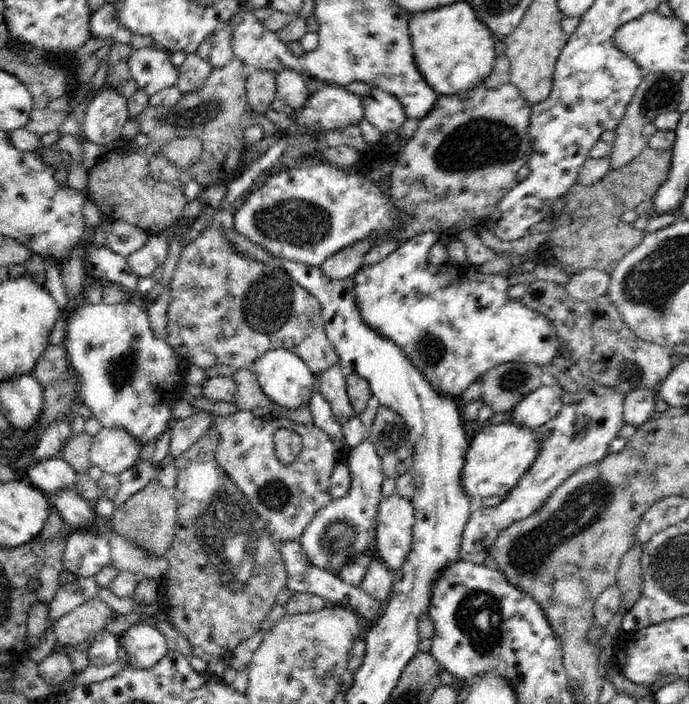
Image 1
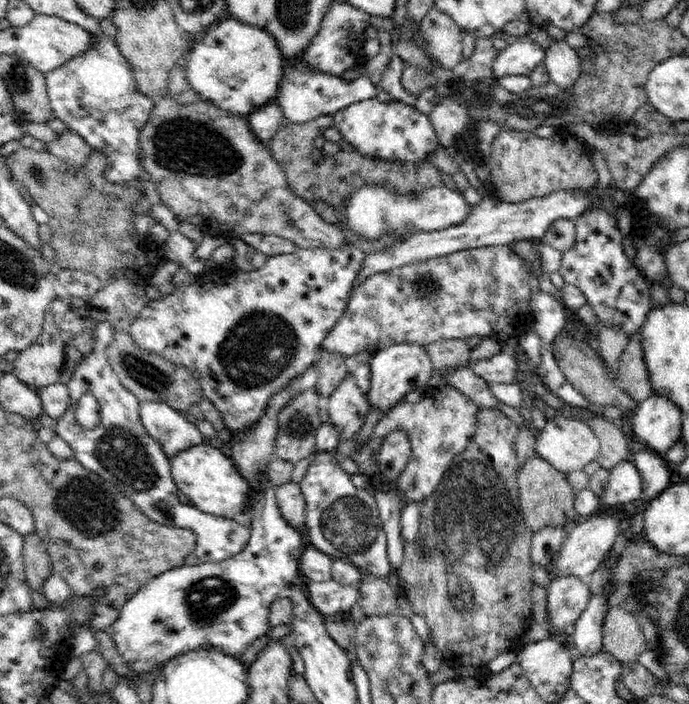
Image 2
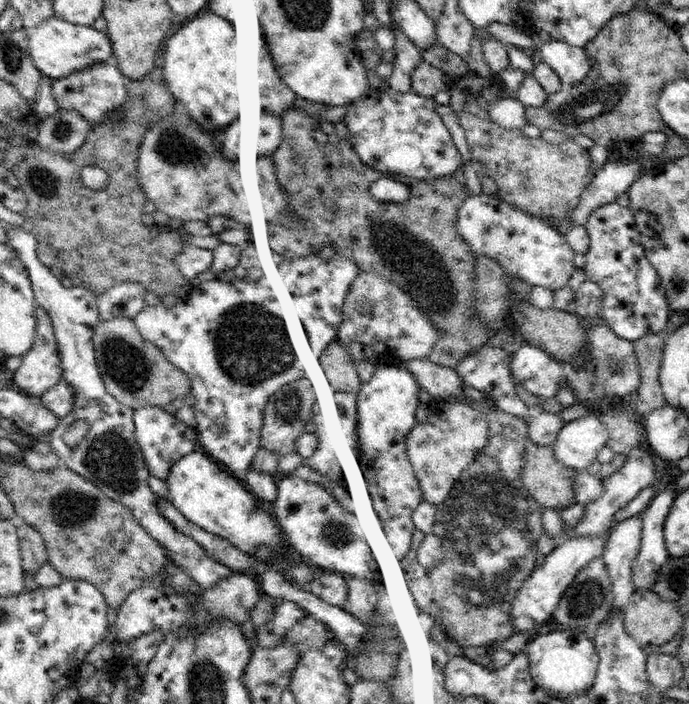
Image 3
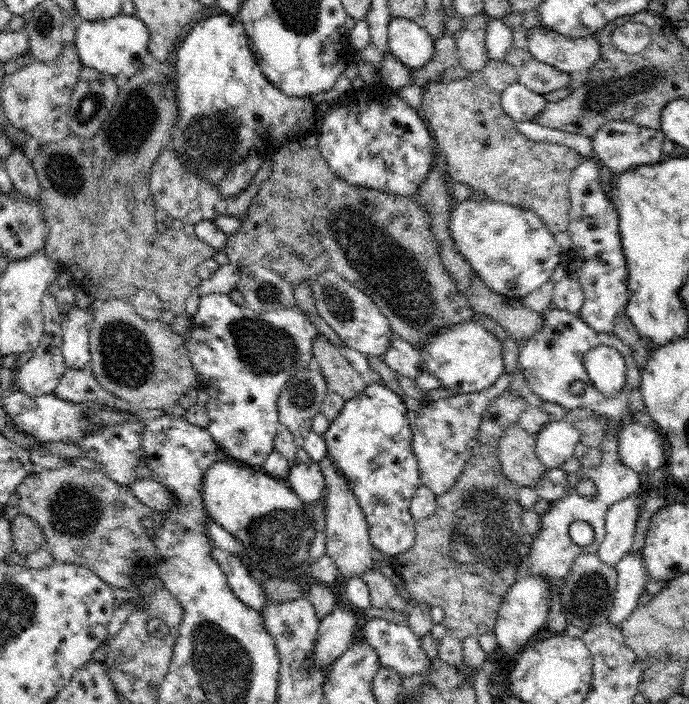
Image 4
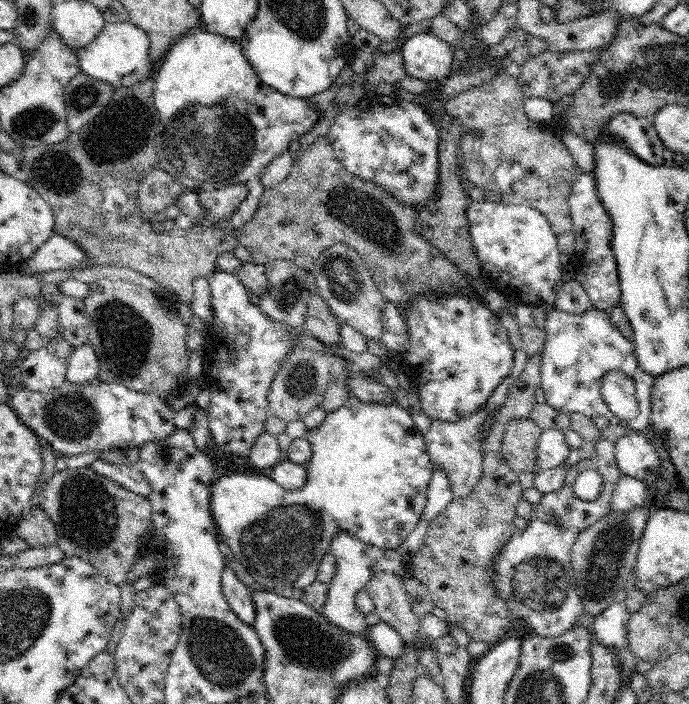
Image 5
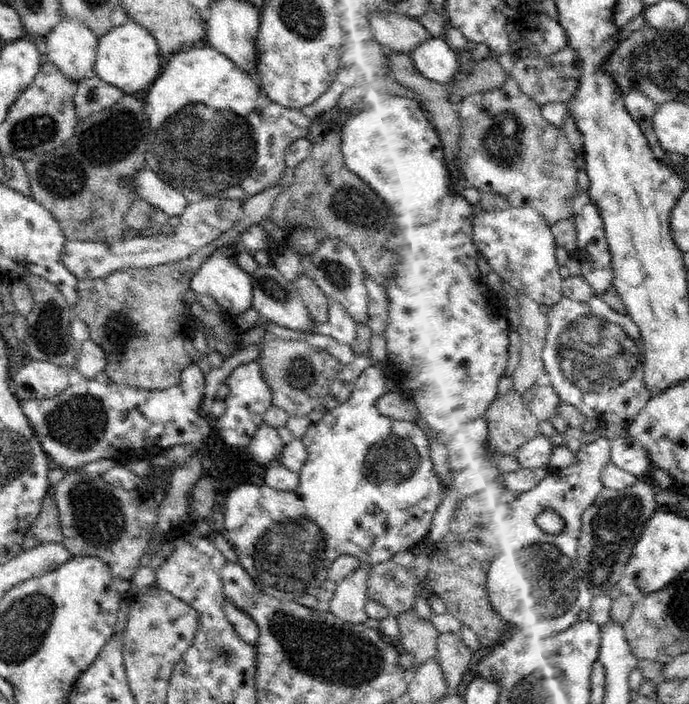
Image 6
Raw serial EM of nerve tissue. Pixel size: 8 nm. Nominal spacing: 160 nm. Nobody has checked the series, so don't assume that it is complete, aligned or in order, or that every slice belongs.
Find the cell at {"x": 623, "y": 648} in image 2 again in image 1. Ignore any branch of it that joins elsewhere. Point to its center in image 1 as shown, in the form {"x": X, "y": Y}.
{"x": 77, "y": 628}

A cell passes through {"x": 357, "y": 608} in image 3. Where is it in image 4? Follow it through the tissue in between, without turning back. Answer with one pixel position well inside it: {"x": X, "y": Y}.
{"x": 384, "y": 594}

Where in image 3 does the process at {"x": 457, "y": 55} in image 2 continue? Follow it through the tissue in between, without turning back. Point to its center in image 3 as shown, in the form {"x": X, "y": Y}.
{"x": 454, "y": 31}

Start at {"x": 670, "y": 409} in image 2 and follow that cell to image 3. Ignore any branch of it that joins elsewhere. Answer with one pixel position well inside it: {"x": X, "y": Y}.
{"x": 669, "y": 431}

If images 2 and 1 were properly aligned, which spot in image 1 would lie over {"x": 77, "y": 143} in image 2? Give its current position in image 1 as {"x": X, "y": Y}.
{"x": 599, "y": 144}

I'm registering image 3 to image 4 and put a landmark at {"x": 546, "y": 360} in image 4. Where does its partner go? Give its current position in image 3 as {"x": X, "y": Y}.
{"x": 564, "y": 361}

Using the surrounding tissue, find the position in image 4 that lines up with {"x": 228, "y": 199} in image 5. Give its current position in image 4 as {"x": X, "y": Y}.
{"x": 223, "y": 207}

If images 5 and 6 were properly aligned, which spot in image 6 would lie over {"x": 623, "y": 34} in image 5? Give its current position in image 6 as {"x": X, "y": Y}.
{"x": 622, "y": 30}

